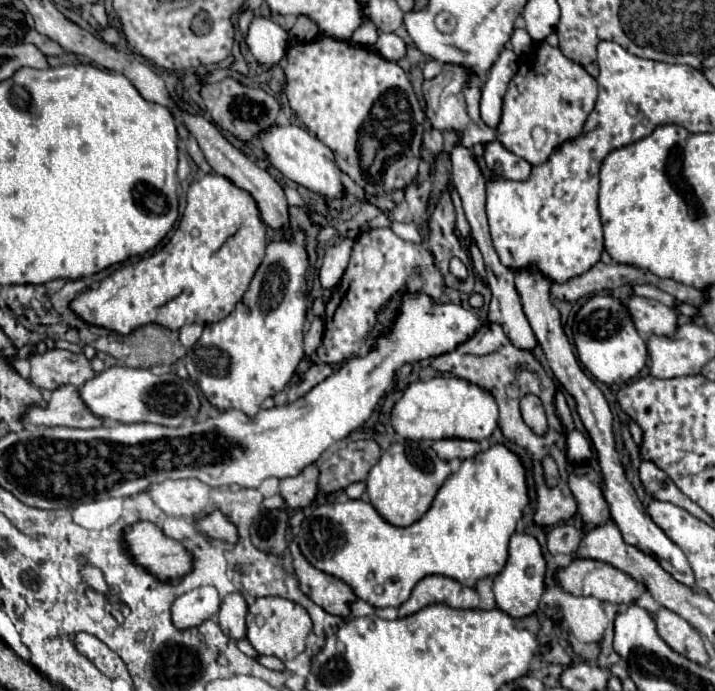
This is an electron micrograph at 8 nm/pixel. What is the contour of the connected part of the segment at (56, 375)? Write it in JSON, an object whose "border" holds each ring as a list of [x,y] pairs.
{"border":[[[51,348],[45,354],[33,352],[29,356],[31,364],[31,382],[43,390],[55,390],[63,384],[83,386],[95,372],[89,366],[89,360],[83,354],[69,350]]]}

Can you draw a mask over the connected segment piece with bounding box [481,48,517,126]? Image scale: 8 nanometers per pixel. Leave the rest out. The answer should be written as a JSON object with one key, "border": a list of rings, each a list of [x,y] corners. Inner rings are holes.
{"border":[[[505,48],[495,64],[491,66],[481,94],[481,118],[489,126],[497,126],[501,116],[501,102],[507,90],[507,84],[517,74],[517,54],[511,48]]]}

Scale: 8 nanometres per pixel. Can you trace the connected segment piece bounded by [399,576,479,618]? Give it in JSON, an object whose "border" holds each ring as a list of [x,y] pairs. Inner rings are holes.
{"border":[[[427,576],[411,592],[411,598],[399,606],[399,618],[419,612],[429,604],[447,604],[451,608],[475,610],[479,606],[479,596],[473,588],[459,584],[447,576]]]}

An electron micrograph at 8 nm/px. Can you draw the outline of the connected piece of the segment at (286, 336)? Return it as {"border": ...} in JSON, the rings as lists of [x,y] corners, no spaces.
{"border":[[[297,232],[291,242],[269,242],[265,258],[257,268],[255,278],[251,280],[243,300],[235,306],[235,310],[227,318],[215,324],[207,324],[201,338],[187,352],[185,364],[189,374],[193,374],[199,390],[217,410],[241,410],[249,418],[253,418],[261,410],[263,400],[285,390],[291,378],[295,376],[295,370],[303,360],[303,322],[307,314],[305,300],[307,266],[309,260],[301,232]]]}

